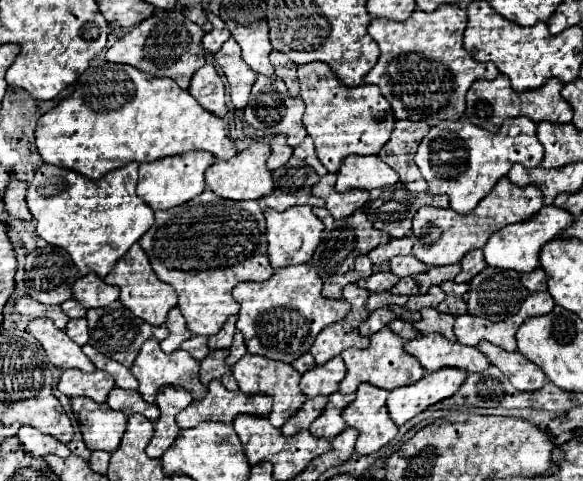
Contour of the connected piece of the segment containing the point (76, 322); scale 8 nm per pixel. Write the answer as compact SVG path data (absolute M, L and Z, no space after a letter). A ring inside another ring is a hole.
M70 319L66 325L66 333L72 341L76 341L78 345L84 345L88 341L88 325L86 319Z

